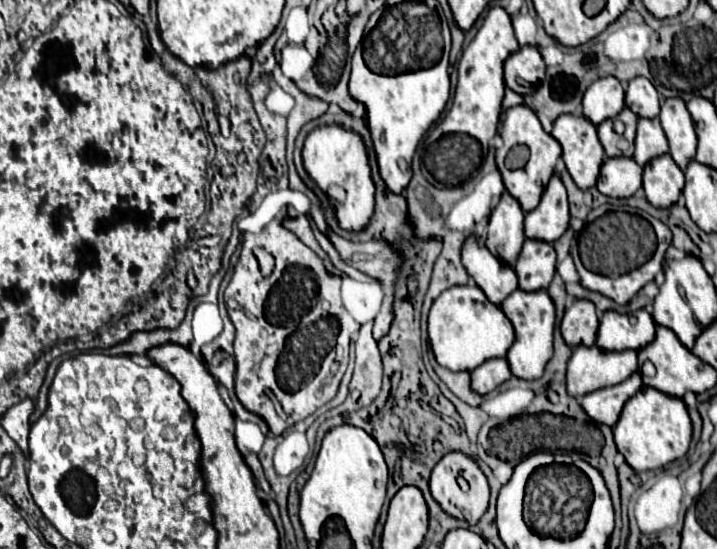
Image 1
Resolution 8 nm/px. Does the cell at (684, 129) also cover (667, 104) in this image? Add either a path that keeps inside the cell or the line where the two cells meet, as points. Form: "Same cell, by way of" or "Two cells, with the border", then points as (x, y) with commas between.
Same cell, by way of (677, 104)

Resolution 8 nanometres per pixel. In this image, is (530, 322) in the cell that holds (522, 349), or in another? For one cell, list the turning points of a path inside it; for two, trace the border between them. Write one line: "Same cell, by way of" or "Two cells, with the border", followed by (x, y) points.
Same cell, by way of (536, 340)

